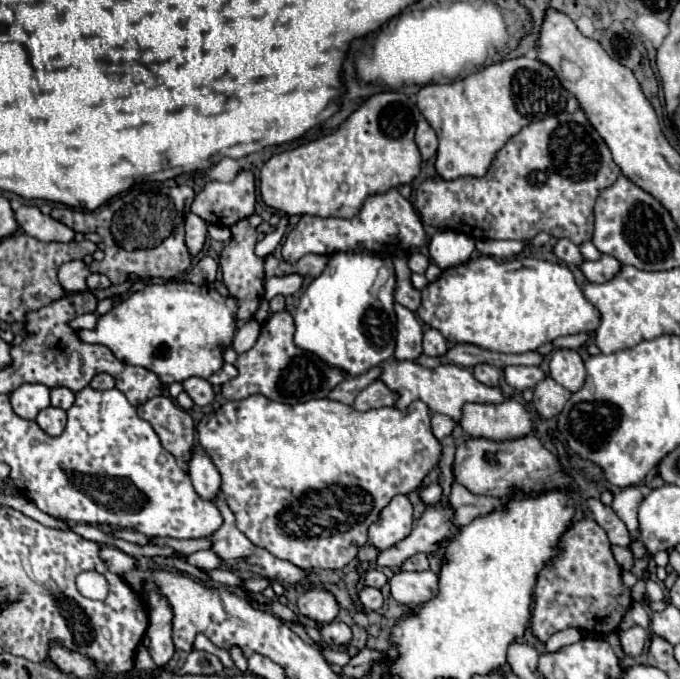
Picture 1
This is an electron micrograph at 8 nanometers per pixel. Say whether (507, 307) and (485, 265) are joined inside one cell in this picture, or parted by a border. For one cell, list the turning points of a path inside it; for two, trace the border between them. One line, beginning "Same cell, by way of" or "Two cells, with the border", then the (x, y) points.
Same cell, by way of (509, 306), (499, 284)

